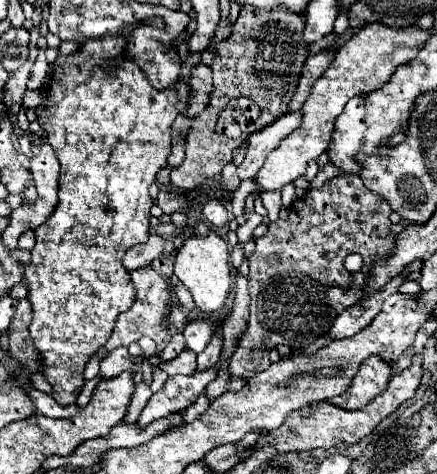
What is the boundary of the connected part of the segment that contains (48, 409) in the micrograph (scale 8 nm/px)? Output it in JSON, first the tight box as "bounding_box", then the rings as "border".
{"bounding_box":[27,387,79,417],"border":[[[31,387],[31,391],[27,391],[31,401],[35,403],[37,411],[43,413],[43,415],[49,415],[49,417],[69,417],[69,415],[75,415],[79,411],[77,405],[69,405],[69,407],[62,407],[56,403],[51,395],[45,395],[41,391],[37,391],[35,387]]]}

